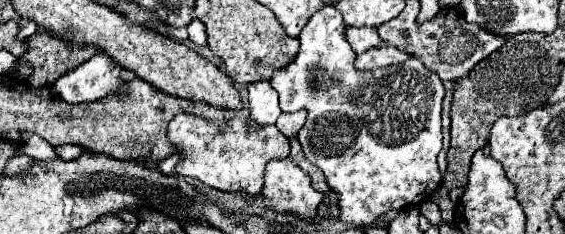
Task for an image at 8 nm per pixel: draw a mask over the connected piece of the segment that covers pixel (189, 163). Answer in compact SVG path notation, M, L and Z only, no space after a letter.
M180 113L170 121L168 137L182 155L182 161L176 165L178 175L194 177L214 189L244 191L250 195L260 195L262 191L264 163L288 157L290 153L288 139L276 129L276 125L248 133L248 121L242 119L230 119L222 125L214 125L202 117Z

